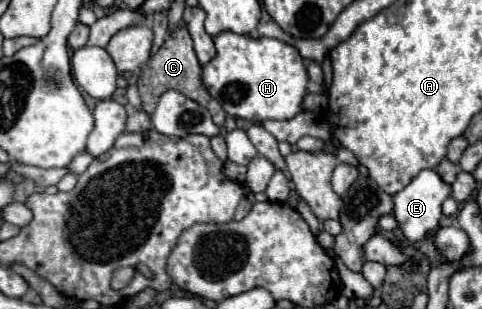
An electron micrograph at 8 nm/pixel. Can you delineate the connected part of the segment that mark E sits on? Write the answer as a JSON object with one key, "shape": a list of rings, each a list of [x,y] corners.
{"shape":[[[423,169],[413,183],[409,183],[403,191],[393,195],[393,217],[399,223],[399,229],[409,241],[421,241],[425,235],[433,233],[441,219],[441,205],[451,195],[451,185],[447,185],[435,171]]]}

